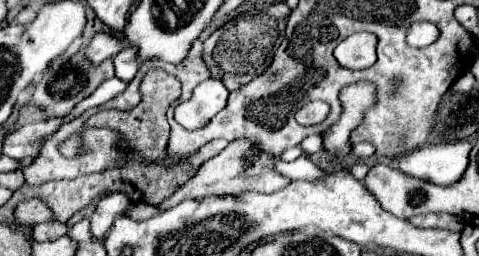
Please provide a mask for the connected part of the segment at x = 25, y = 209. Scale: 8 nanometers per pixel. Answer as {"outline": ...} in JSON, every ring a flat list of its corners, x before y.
{"outline":[[30,199,16,207,16,219,24,225,36,225,36,223,52,221,54,217,50,215,46,203,42,203,40,199]]}

